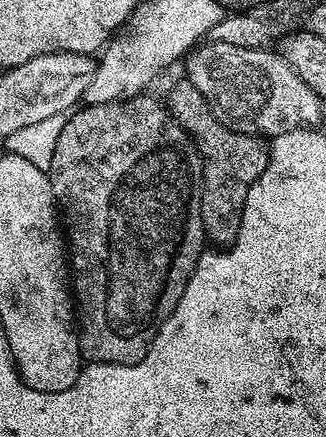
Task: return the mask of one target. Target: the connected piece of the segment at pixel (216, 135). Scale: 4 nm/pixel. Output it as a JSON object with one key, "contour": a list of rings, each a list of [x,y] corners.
{"contour":[[[188,80],[181,81],[171,88],[170,95],[164,98],[164,105],[171,116],[188,131],[198,153],[202,155],[202,219],[207,239],[215,247],[229,248],[240,232],[248,192],[264,172],[270,152],[267,143],[259,135],[236,132],[220,124],[204,96],[200,96],[196,84]]]}

